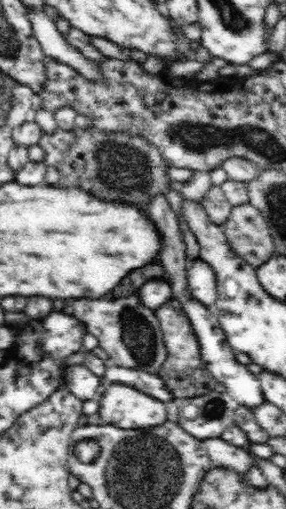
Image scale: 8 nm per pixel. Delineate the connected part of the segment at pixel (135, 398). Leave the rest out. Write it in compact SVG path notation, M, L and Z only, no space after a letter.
M124 383L107 385L97 414L103 423L124 430L152 429L168 421L166 403Z

